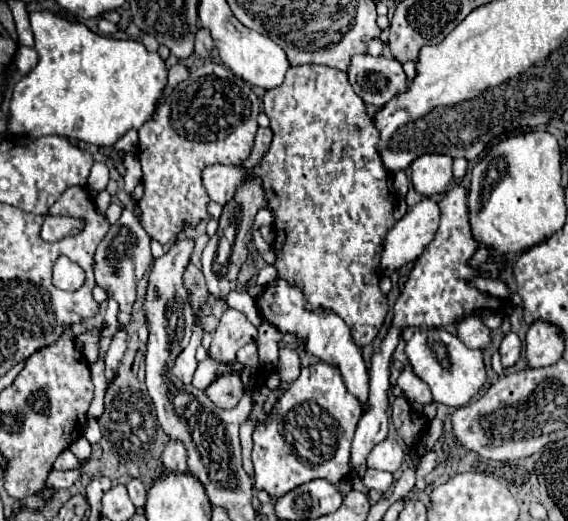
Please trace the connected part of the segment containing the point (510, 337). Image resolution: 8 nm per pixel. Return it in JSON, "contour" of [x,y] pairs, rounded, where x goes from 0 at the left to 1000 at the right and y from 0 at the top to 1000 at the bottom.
{"contour":[[[893,639],[886,647],[886,655],[882,655],[879,678],[882,678],[886,704],[907,701],[914,693],[914,685],[917,685],[917,655],[914,655],[914,647],[907,639]]]}

